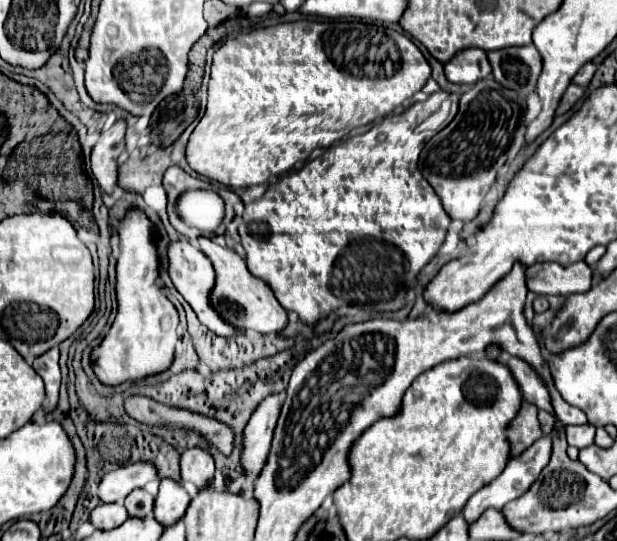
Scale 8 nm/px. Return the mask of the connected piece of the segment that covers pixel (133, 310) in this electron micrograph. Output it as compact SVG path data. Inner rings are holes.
M130 211L118 223L118 235L120 235L120 257L116 263L116 299L118 299L116 319L114 319L112 327L108 329L108 333L104 335L102 343L96 345L90 353L94 375L104 385L110 385L110 387L116 387L116 385L122 385L122 383L134 381L134 379L146 379L146 377L158 375L162 371L168 371L174 361L174 347L178 341L178 335L176 335L178 311L164 297L160 287L156 285L158 255L156 255L156 245L154 245L154 235L152 235L152 223L146 219L144 213Z

